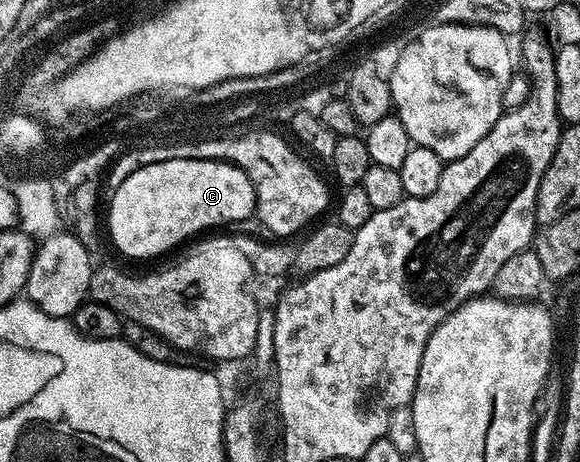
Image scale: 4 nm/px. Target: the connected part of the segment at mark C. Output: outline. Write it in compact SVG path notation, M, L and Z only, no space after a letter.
M175 158L140 165L115 188L109 201L109 237L129 257L157 257L204 229L252 218L257 207L251 179L228 161Z

